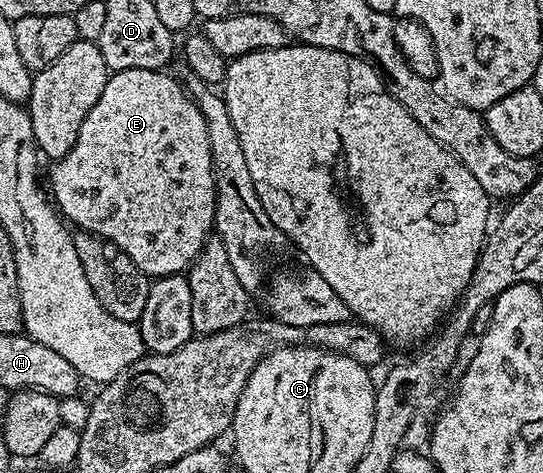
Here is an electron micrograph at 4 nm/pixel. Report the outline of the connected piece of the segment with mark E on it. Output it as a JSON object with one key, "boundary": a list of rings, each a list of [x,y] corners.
{"boundary":[[[159,69],[113,73],[103,87],[103,95],[99,95],[99,103],[87,111],[75,147],[52,166],[49,181],[47,177],[52,200],[70,226],[77,225],[73,227],[115,243],[150,279],[184,274],[210,240],[217,214],[207,123],[180,80],[167,74]]]}

